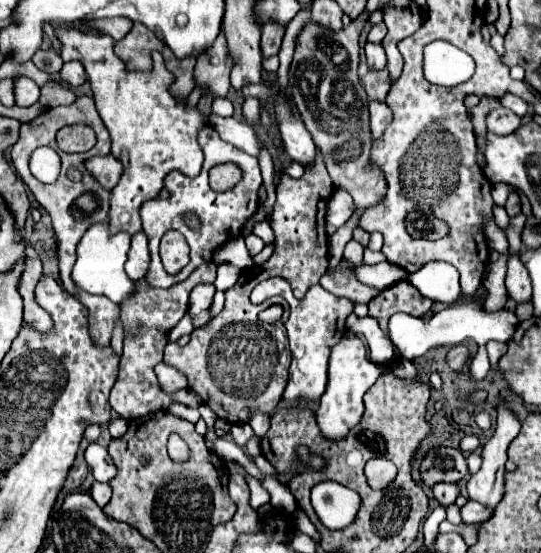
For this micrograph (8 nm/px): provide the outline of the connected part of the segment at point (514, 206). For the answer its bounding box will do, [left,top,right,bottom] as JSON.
[504,189,522,217]

